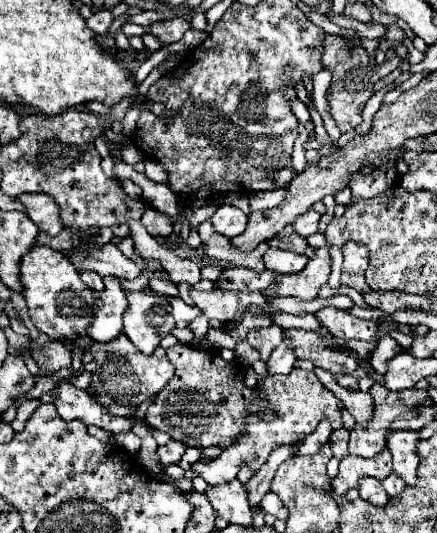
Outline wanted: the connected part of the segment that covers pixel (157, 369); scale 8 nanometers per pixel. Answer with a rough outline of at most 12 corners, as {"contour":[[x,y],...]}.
{"contour":[[122,334],[90,348],[88,390],[138,406],[174,376],[166,352],[146,356]]}

